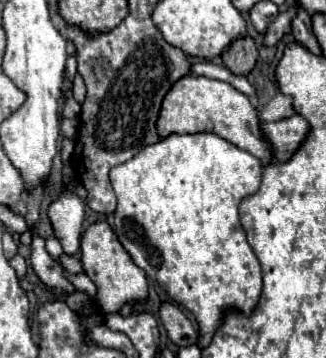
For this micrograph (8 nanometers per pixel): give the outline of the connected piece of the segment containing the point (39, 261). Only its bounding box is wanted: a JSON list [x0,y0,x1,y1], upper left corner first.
[31,235,75,295]

